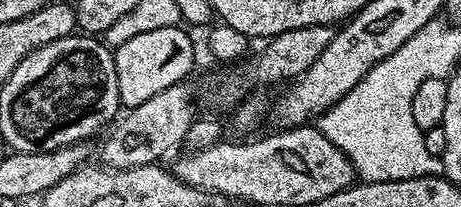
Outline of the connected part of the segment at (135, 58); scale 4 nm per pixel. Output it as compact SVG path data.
M177 25L157 27L157 31L136 35L114 46L119 104L124 110L136 109L145 103L145 99L153 99L153 95L165 91L165 87L173 87L188 80L187 76L195 65L195 45L186 31L186 28Z

